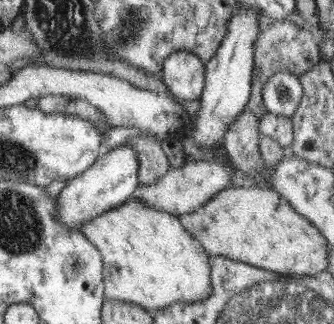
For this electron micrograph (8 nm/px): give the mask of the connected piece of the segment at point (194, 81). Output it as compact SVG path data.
M191 50L171 53L162 69L163 79L174 96L185 102L195 102L206 88L206 62Z

